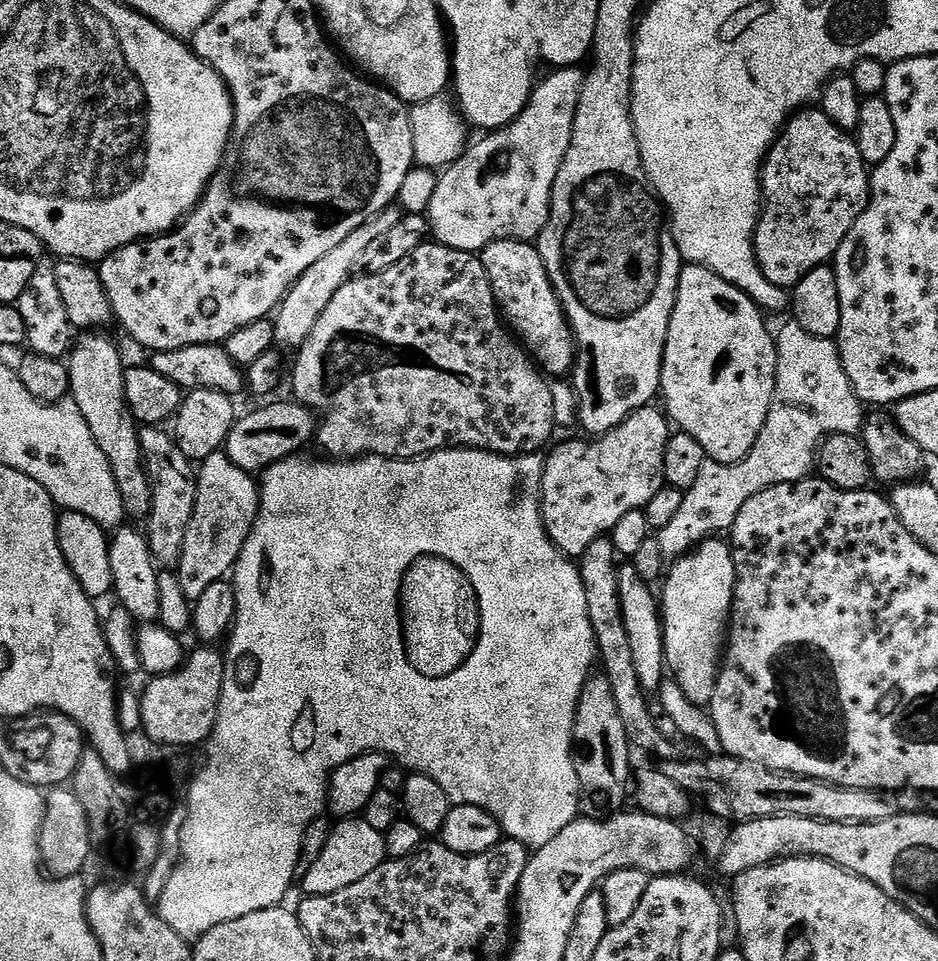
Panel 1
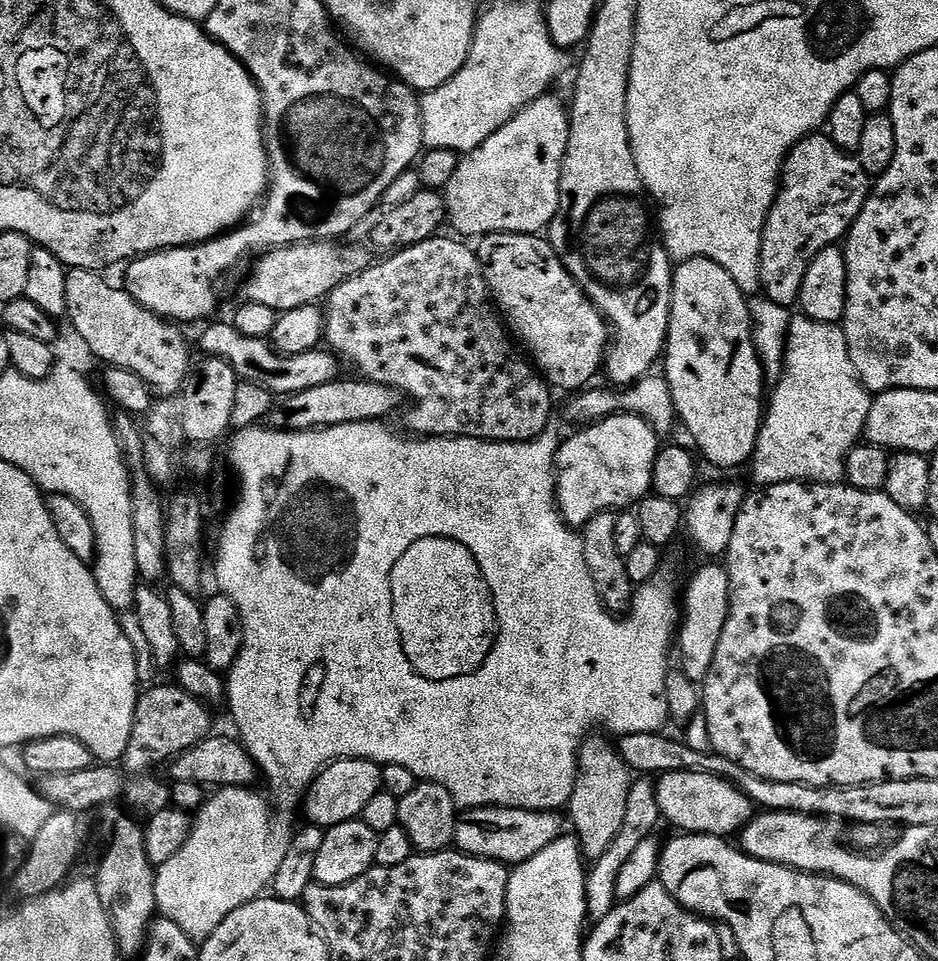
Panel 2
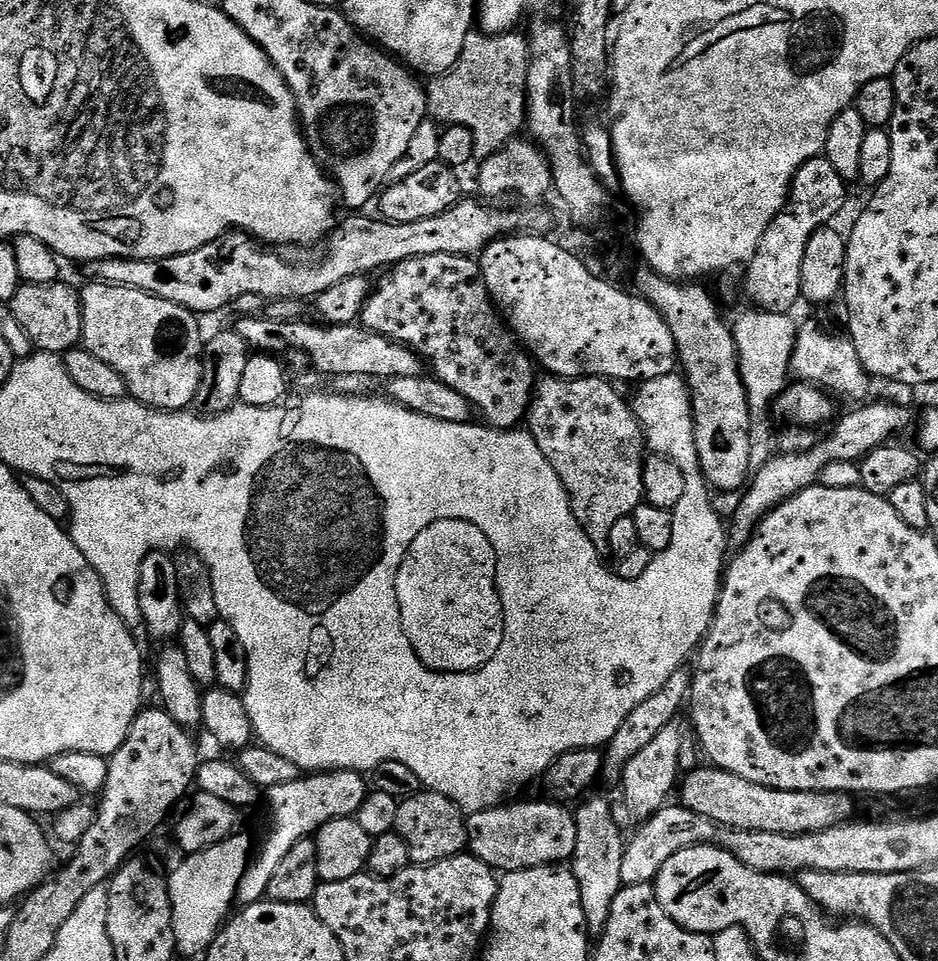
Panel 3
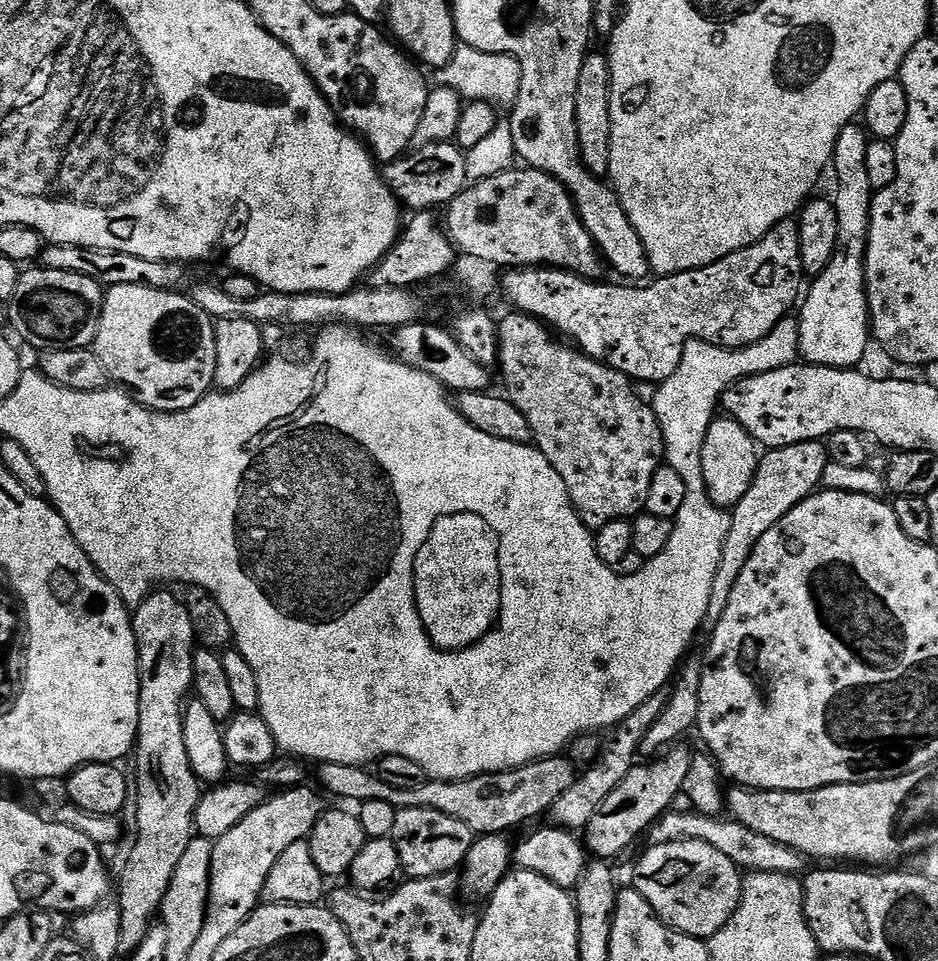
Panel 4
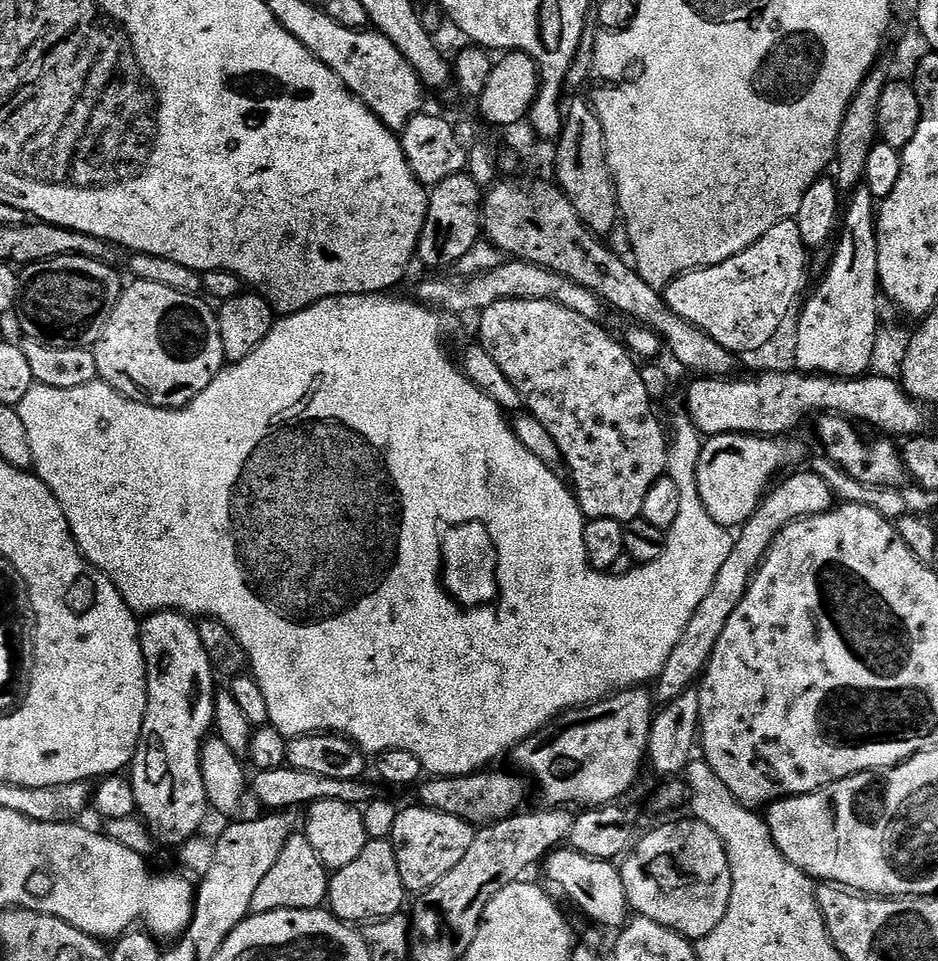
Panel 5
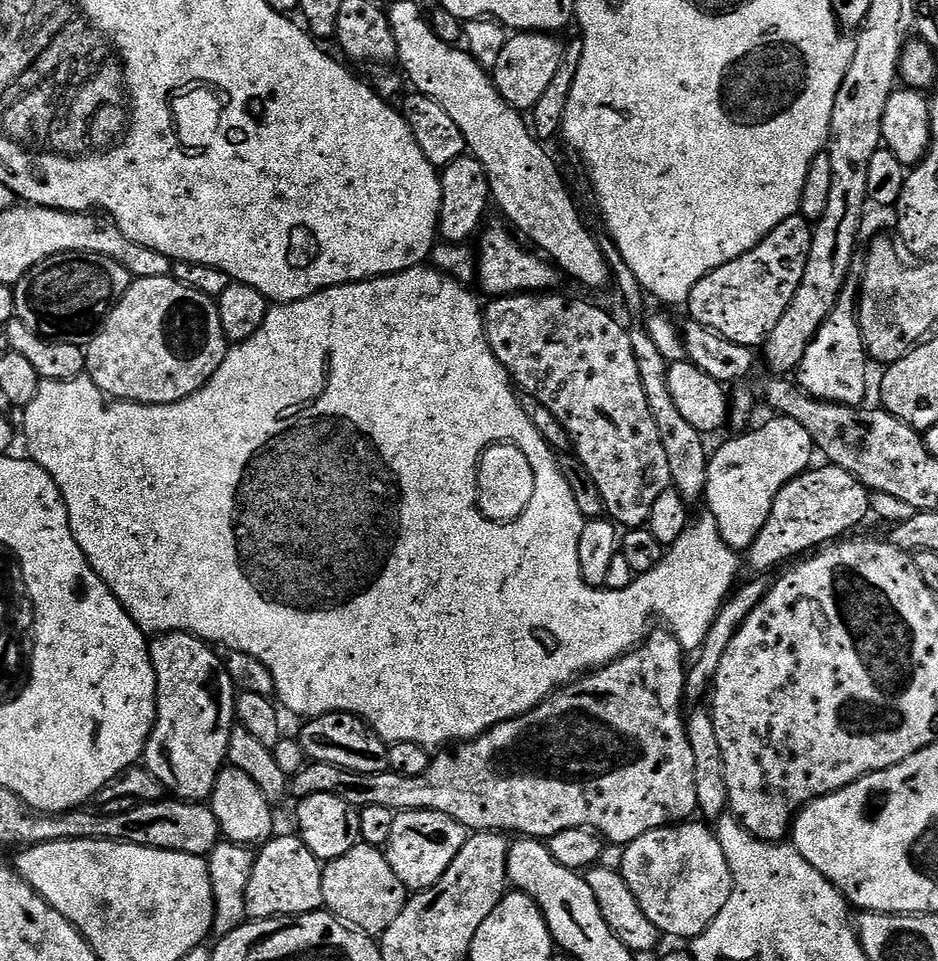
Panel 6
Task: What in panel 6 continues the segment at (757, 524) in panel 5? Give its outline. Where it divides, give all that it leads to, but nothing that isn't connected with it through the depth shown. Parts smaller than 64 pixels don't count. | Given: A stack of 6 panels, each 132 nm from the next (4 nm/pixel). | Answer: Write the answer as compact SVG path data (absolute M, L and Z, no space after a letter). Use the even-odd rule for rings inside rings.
M833 464L816 467L809 467L808 471L795 476L778 490L766 526L762 526L758 538L746 549L746 564L756 571L753 573L768 574L764 572L839 541L855 533L852 531L870 516L873 493L854 474Z

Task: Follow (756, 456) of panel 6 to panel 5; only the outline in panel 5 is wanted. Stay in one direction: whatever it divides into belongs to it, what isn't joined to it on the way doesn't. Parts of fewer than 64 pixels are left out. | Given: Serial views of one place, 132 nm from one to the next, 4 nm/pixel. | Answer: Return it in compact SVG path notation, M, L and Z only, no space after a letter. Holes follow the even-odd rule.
M731 432L721 436L709 436L705 439L704 449L698 458L698 494L702 494L702 506L722 527L729 530L739 529L758 510L758 506L764 501L770 489L773 487L776 475L780 467L789 460L796 464L804 456L804 448L798 441L792 440L787 444L784 438L765 438L763 436L745 436L742 432Z

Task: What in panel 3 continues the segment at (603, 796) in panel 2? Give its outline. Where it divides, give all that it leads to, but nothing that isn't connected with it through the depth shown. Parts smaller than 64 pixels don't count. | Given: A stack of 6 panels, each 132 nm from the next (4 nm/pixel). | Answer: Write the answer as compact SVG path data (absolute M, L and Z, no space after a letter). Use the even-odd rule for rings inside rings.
M596 796L588 800L574 812L578 826L578 842L571 858L570 871L577 880L578 890L575 895L580 897L580 911L583 923L593 934L604 931L610 918L610 906L614 906L614 898L624 887L622 882L622 854L626 836L620 833L620 824L612 813L612 808Z

